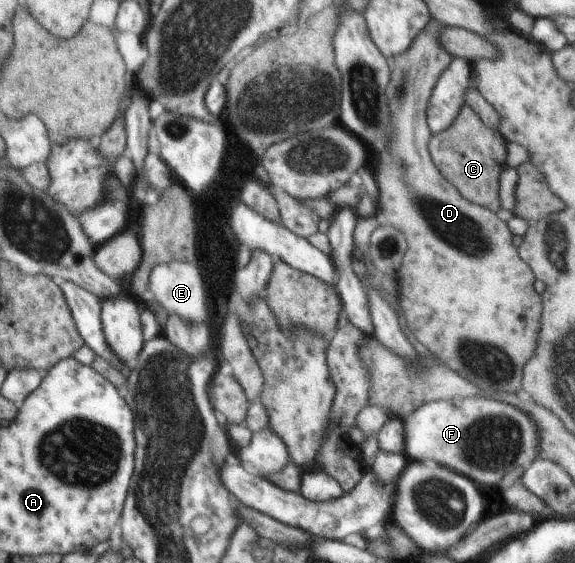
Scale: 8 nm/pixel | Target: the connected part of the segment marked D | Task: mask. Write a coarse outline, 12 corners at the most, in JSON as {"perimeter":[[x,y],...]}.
{"perimeter":[[445,25],[391,58],[379,210],[407,329],[517,393],[541,297],[499,212],[434,163]]}

